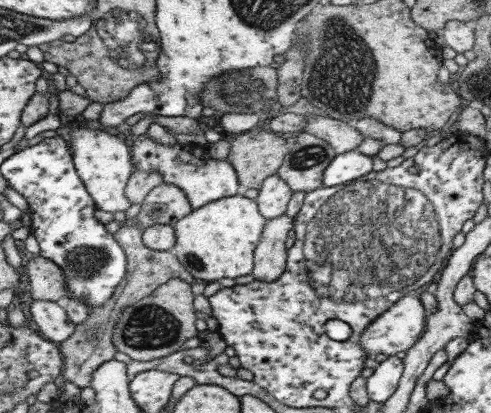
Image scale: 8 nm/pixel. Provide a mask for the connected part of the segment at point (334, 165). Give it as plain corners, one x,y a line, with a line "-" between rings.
356,149
336,154
324,168
321,185
332,187
340,185
371,172
371,157

